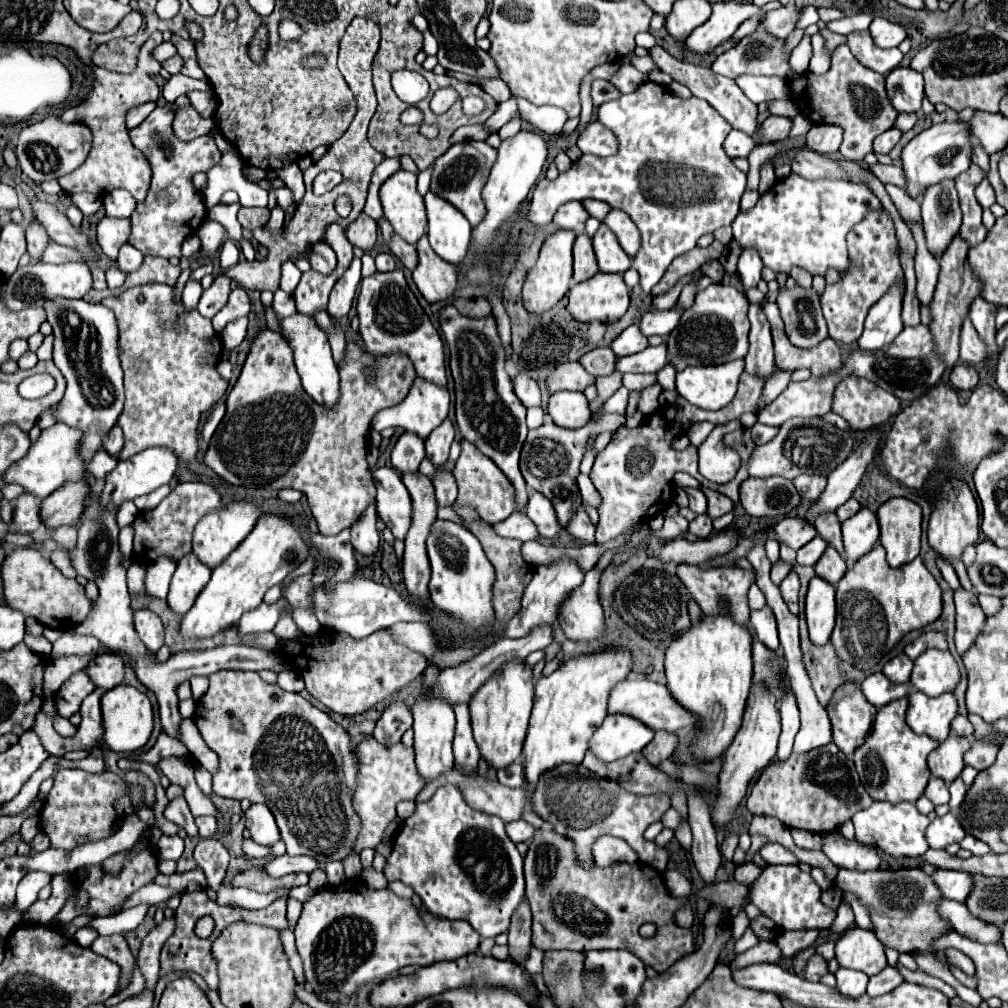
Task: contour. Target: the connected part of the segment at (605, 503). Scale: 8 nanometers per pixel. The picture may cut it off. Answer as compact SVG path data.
M744 372L740 376L738 390L730 406L718 410L718 412L706 412L702 408L694 408L686 404L686 400L678 400L670 408L660 408L660 412L654 412L648 418L648 424L640 424L636 428L618 428L610 440L610 444L596 456L596 462L590 472L590 480L594 488L598 490L602 502L598 506L598 524L596 525L596 542L604 544L624 530L628 530L632 524L640 520L648 520L654 514L662 512L670 502L672 502L672 476L680 470L692 474L702 486L716 490L728 496L734 503L739 501L740 484L748 478L748 460L756 448L752 442L750 428L741 429L724 436L724 444L736 450L741 458L741 465L736 476L726 484L716 484L708 481L698 472L698 450L694 446L688 446L684 452L676 452L670 442L678 434L686 432L692 424L692 420L702 422L714 422L714 425L725 424L740 418L744 412L756 412L756 402L760 402L762 388L764 388L764 378L752 376Z

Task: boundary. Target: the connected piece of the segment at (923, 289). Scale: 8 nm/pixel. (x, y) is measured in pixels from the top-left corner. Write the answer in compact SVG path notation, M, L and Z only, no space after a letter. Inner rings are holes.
M907 222L907 226L914 234L916 244L918 244L918 250L914 256L914 260L916 260L917 297L922 304L930 304L937 284L940 266L938 266L938 260L934 260L934 256L926 248L922 227L916 222Z

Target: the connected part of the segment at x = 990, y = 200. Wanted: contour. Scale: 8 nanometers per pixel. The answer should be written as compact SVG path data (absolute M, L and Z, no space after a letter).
M986 178L976 186L976 200L978 200L978 204L982 208L990 208L996 202L994 190L992 190L992 186L990 186L990 182Z

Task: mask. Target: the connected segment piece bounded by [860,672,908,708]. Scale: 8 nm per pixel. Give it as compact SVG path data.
M882 672L868 676L860 688L862 688L862 694L866 696L866 700L870 704L874 704L876 708L882 708L888 702L898 700L908 694L908 684L890 684Z

